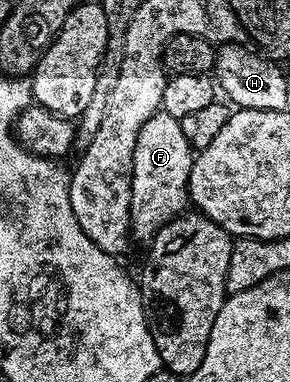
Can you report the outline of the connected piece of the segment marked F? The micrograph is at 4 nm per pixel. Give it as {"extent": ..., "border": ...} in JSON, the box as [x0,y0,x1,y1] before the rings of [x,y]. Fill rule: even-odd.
{"extent":[129,110,195,242],"border":[[[158,110],[143,122],[135,142],[129,231],[134,241],[148,242],[169,220],[184,213],[189,198],[189,175],[195,149],[183,135],[183,126],[171,114]]]}

